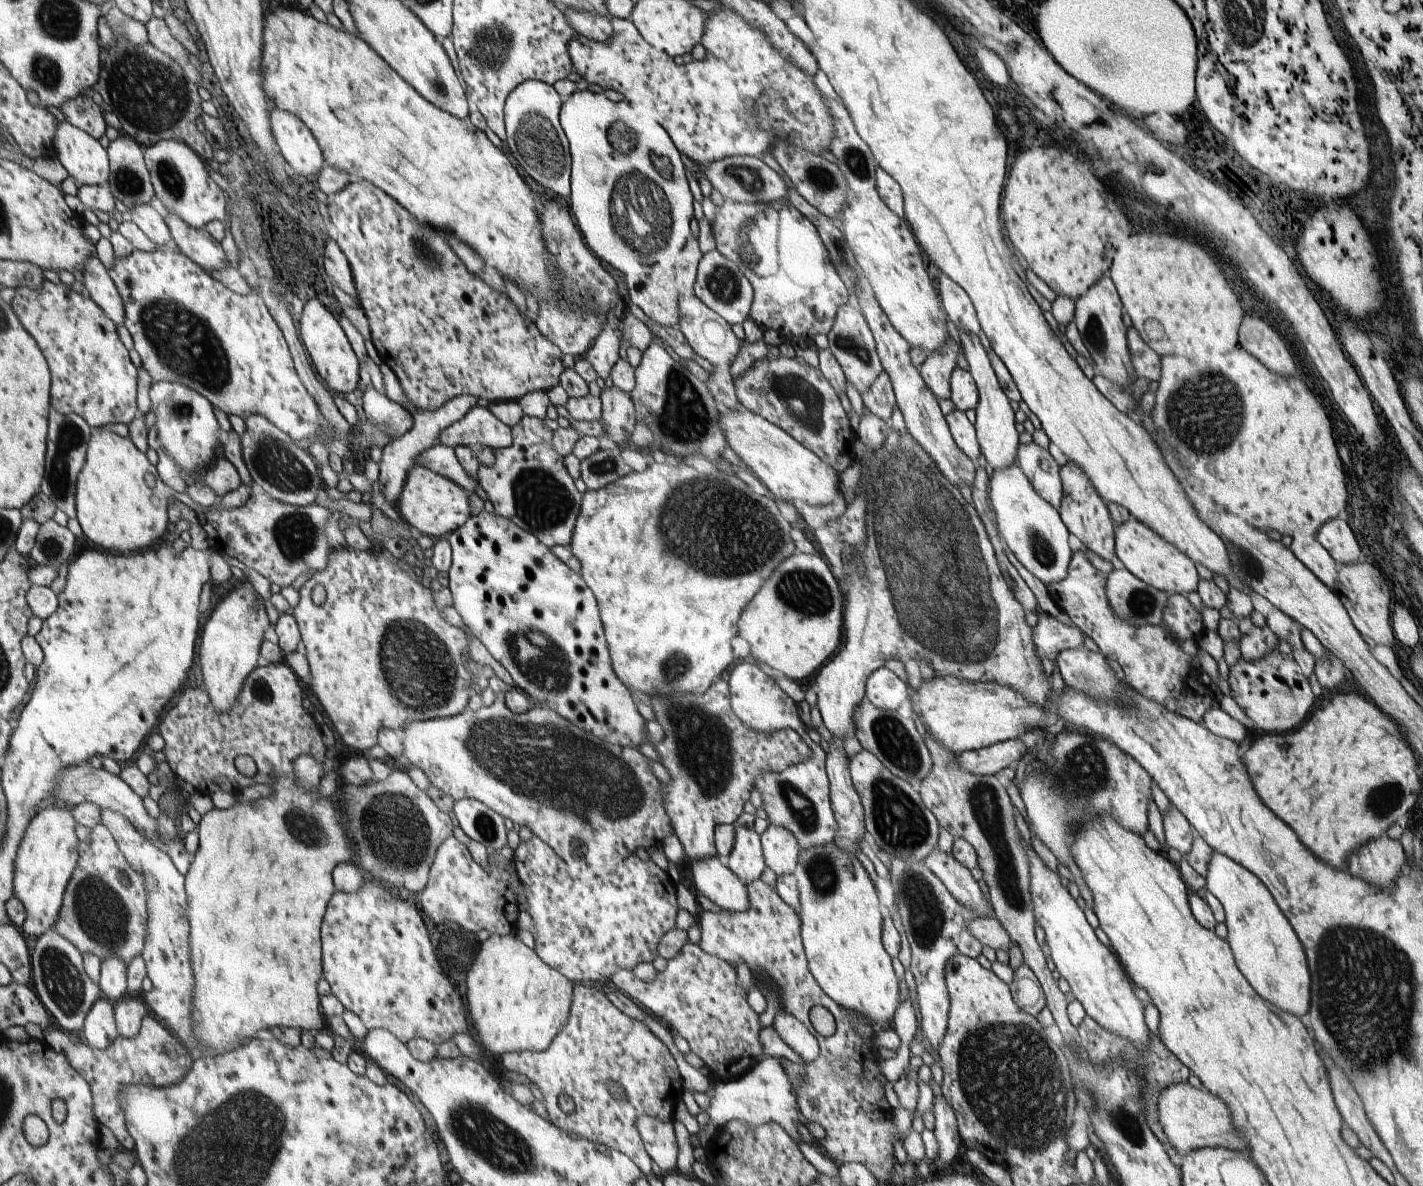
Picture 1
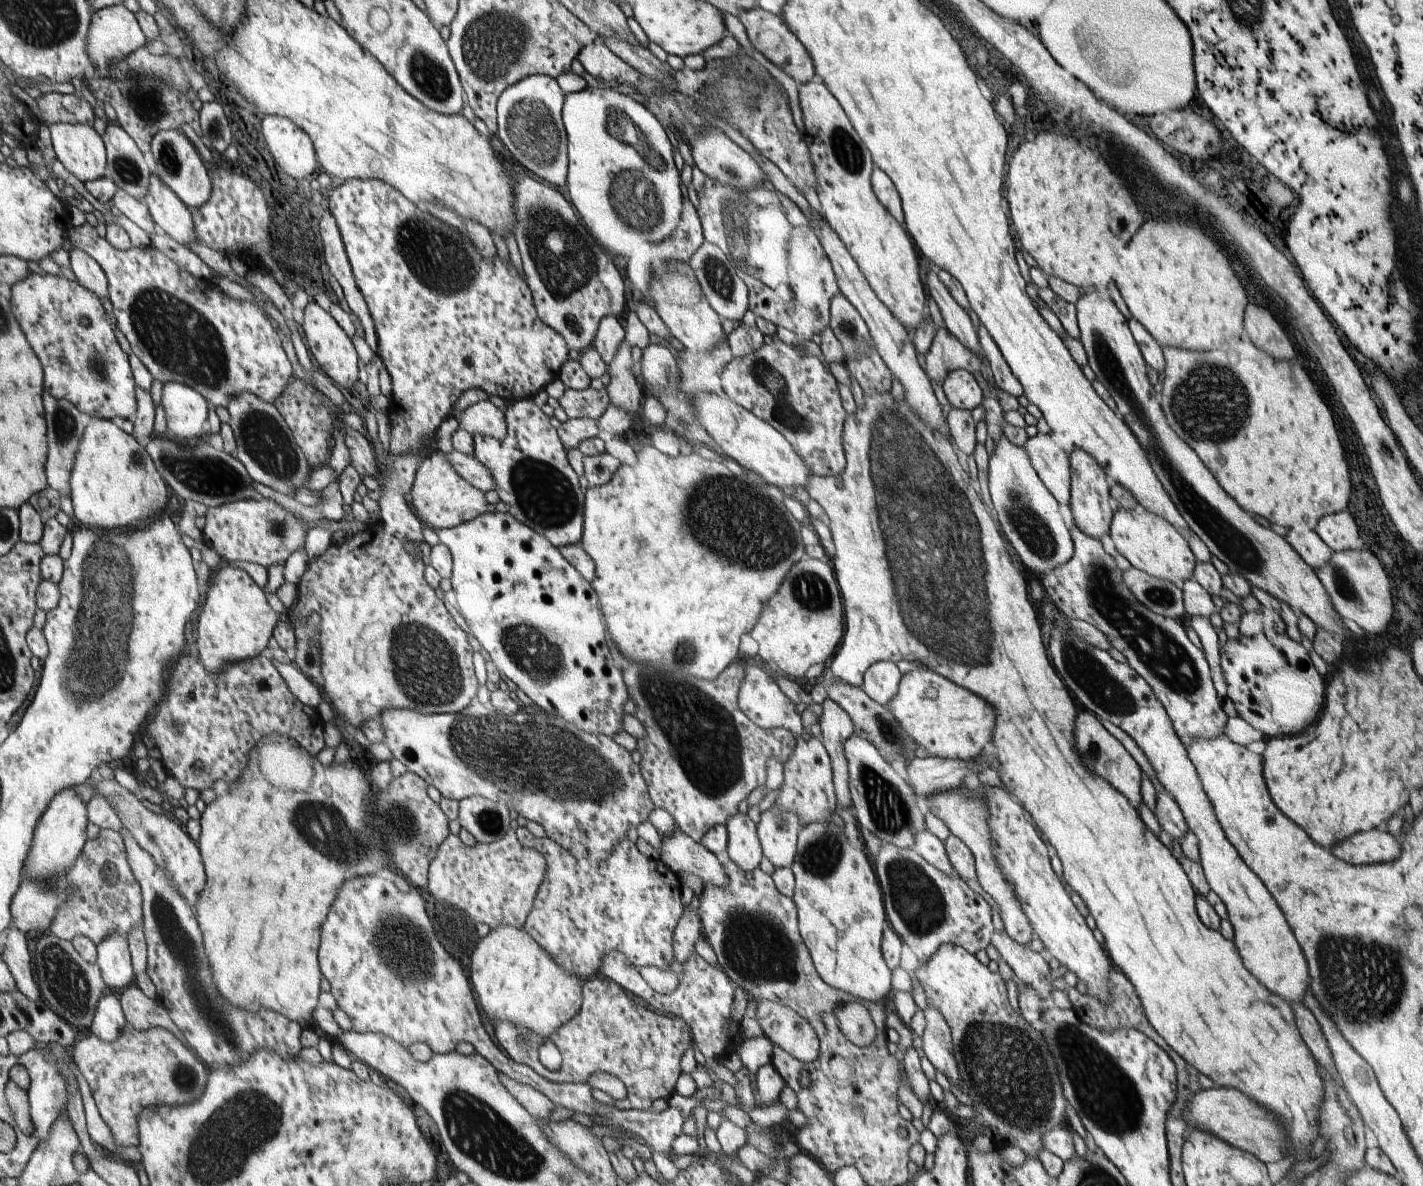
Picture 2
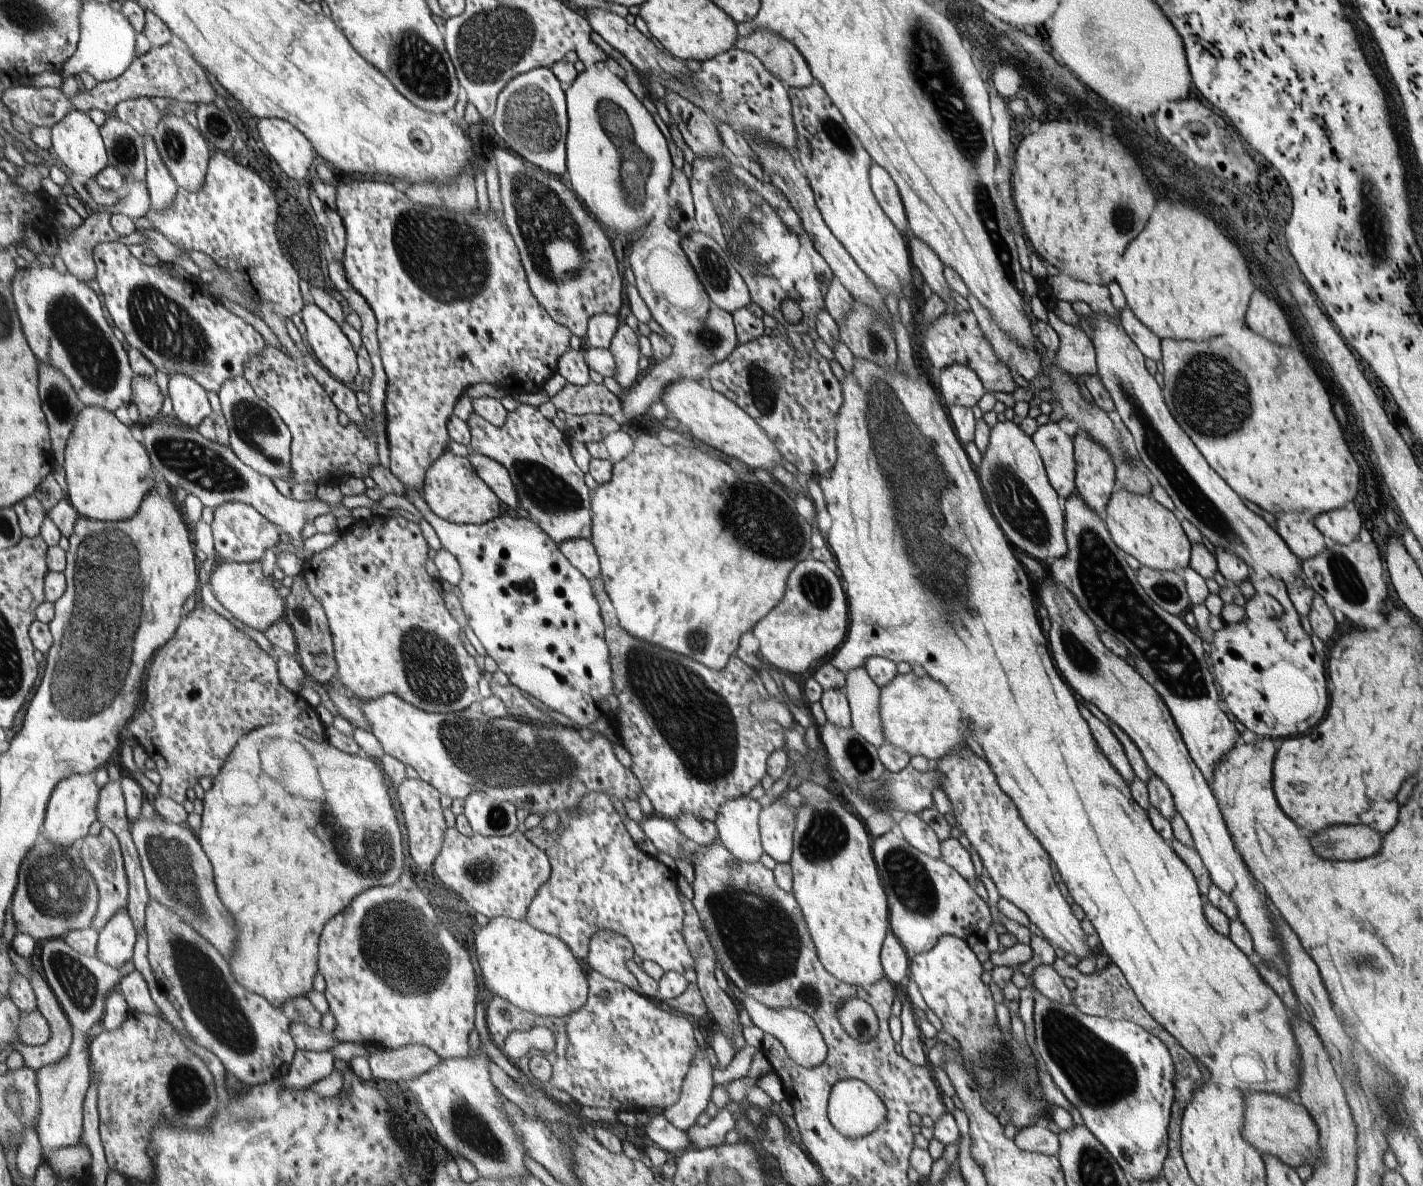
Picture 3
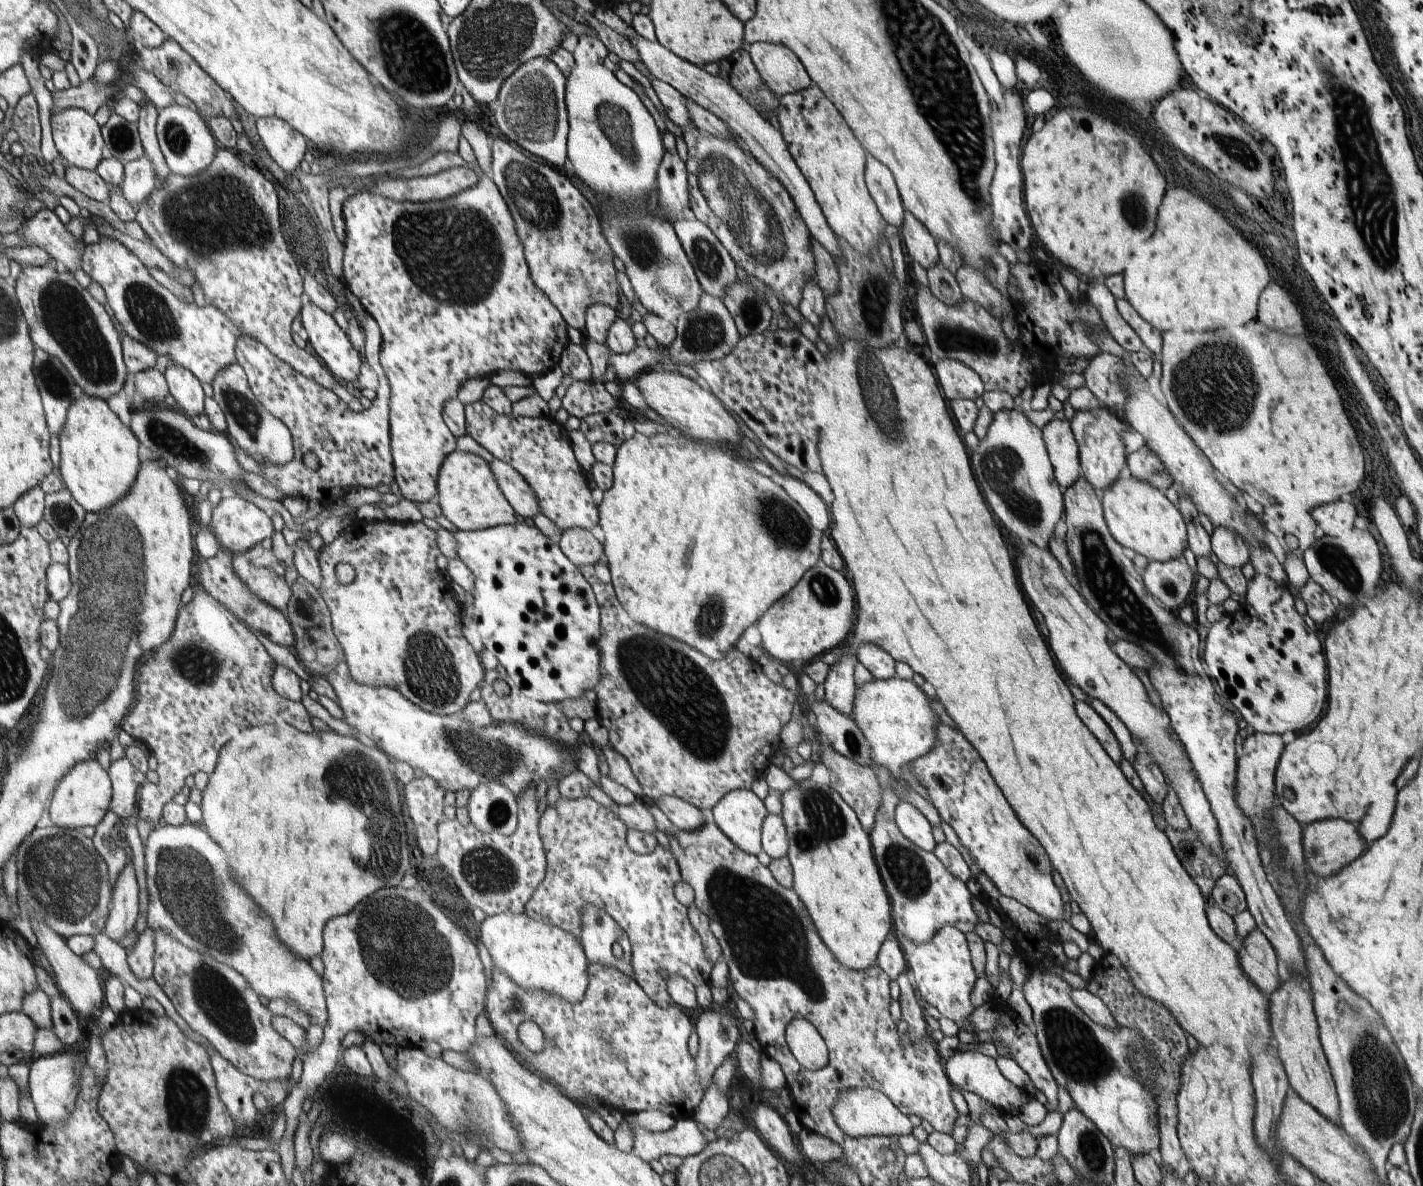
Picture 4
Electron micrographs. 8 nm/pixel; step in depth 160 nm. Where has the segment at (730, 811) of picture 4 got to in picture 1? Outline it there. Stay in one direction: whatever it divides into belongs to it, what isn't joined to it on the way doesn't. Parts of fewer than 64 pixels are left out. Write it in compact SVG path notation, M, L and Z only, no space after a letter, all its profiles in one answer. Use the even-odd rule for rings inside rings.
M735 827L734 844L725 863L745 885L760 879L760 874L764 872L765 856L762 856L760 837L752 828Z

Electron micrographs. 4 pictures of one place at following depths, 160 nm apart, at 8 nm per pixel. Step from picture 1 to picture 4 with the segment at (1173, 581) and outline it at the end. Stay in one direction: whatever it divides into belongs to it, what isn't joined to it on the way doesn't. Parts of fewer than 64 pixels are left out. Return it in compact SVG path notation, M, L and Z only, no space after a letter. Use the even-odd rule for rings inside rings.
M1122 474L1108 488L1100 494L1103 506L1103 515L1108 525L1110 534L1114 540L1121 544L1126 550L1132 549L1148 558L1150 561L1164 562L1172 557L1182 557L1183 550L1189 546L1187 537L1187 526L1180 511L1159 488L1152 486L1149 482L1137 479L1131 474Z

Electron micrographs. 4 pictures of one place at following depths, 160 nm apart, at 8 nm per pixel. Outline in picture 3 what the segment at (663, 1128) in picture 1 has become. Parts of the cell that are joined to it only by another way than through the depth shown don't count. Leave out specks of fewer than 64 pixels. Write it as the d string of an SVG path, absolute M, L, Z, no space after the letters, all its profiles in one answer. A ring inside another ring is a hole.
M707 1050L698 1051L693 1060L693 1066L685 1077L685 1086L681 1098L676 1105L663 1111L663 1115L678 1129L684 1132L696 1123L700 1113L706 1111L709 1105L714 1081L712 1081L712 1066Z

